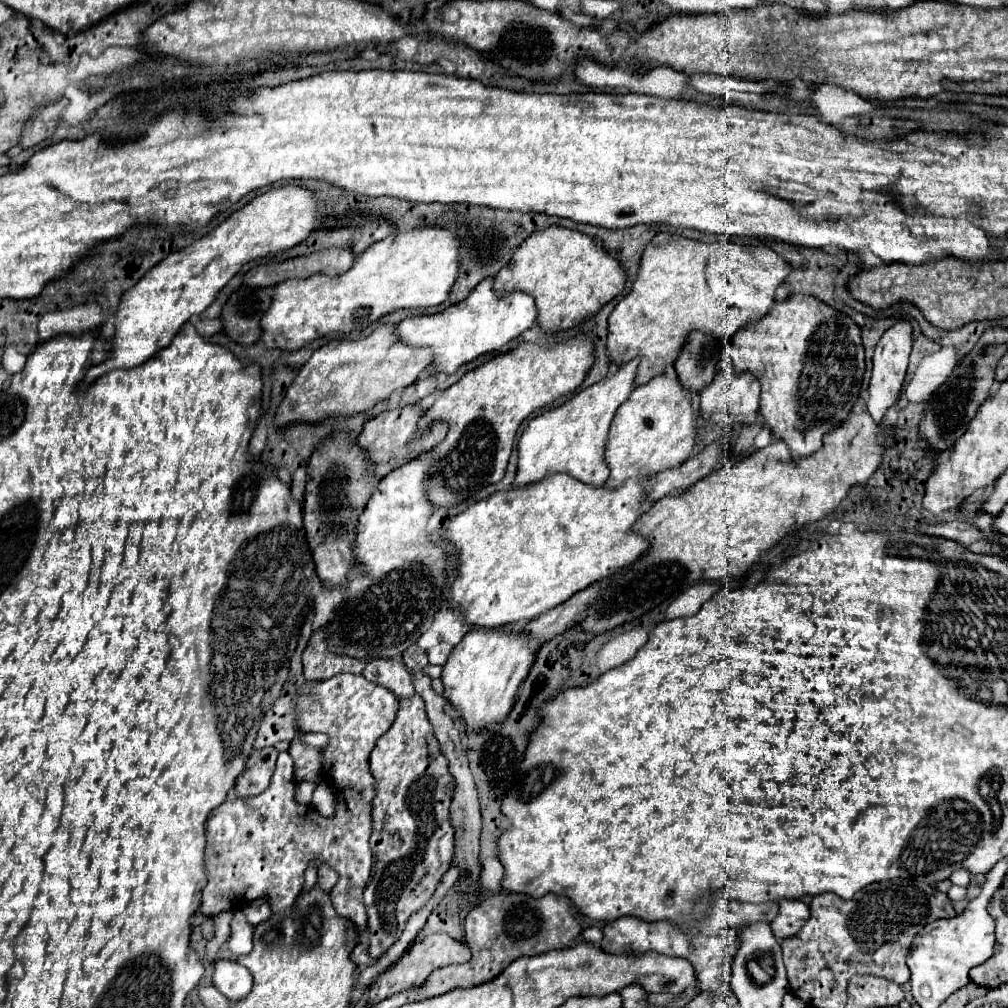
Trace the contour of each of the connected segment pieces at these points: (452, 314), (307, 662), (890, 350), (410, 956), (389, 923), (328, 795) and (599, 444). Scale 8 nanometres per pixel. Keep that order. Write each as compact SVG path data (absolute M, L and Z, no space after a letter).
M495 277L483 279L483 283L479 283L465 301L459 301L439 313L405 317L397 327L399 339L413 347L433 349L433 365L429 371L445 375L453 373L459 365L473 361L479 355L499 351L507 341L519 337L525 329L535 325L537 307L535 299L529 293L497 293L493 289L493 283Z
M315 631L303 653L303 673L307 681L323 681L339 673L361 673L365 669L365 659L333 653L327 647L327 637L327 631Z
M895 321L895 325L891 329L887 329L877 347L875 347L875 355L873 355L873 375L871 375L871 385L869 385L869 399L867 399L867 411L871 413L871 417L879 423L887 409L891 405L895 405L897 397L899 397L899 389L901 383L905 379L905 371L907 371L907 363L909 363L909 353L911 353L911 341L913 341L913 327L909 321Z
M447 933L429 935L427 939L415 943L407 953L403 953L403 957L401 957L393 967L389 967L389 969L375 981L375 985L373 985L371 991L369 991L369 1003L375 1005L375 1003L379 1003L379 1001L383 1001L383 999L387 999L387 997L399 993L399 991L403 991L403 989L421 985L421 983L427 979L427 975L429 975L433 969L437 969L437 967L451 965L451 963L465 963L465 961L469 961L469 959L471 959L469 947L465 947L463 943L451 939Z
M419 693L399 699L395 721L389 731L377 739L369 763L375 779L375 797L371 801L373 835L369 839L375 867L365 887L365 909L371 929L371 957L379 959L401 937L407 919L433 897L443 873L449 869L455 849L455 831L449 823L449 805L453 799L455 781L449 773L449 761L441 753L433 735L433 727L427 719L425 703Z
M321 783L315 793L313 793L313 807L323 815L323 817L331 817L335 813L335 795L331 791L331 787L327 787L325 783Z
M639 357L631 359L617 367L617 371L599 383L577 391L563 405L533 417L519 441L519 465L515 485L531 483L535 479L543 479L543 475L563 471L571 477L591 483L603 485L609 477L609 467L605 463L605 445L609 435L609 425L615 417L615 411L621 403L627 401L631 391L635 389Z

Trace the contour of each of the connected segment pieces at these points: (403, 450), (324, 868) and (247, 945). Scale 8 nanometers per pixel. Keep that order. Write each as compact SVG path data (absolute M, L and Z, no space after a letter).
M417 403L379 413L367 421L363 433L359 435L359 445L365 447L371 455L371 459L377 465L383 465L383 469L397 469L403 463L407 463L407 459L419 455L419 451L431 451L433 447L437 447L447 435L447 427L431 427L425 435L419 435L417 421L421 421L423 415L425 413L419 409Z
M321 863L319 865L319 877L317 877L317 883L325 889L325 891L331 891L331 887L339 881L339 875L333 871L333 867L329 867L327 863Z
M239 909L233 915L231 921L231 937L229 937L229 949L233 957L249 953L253 949L253 927L247 923L245 913Z

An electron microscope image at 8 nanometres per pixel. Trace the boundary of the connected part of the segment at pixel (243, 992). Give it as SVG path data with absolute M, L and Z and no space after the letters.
M221 959L215 963L215 973L213 973L213 985L219 989L219 993L223 993L229 1001L237 1003L243 997L247 997L247 993L253 987L253 977L251 973L239 965L237 961L227 961Z

